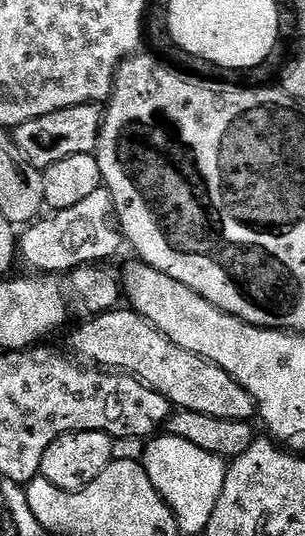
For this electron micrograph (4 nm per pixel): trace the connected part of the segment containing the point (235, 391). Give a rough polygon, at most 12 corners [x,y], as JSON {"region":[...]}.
{"region":[[118,307],[70,341],[143,381],[171,406],[250,421],[228,371]]}

